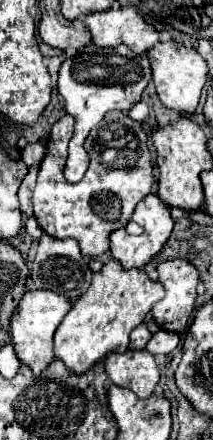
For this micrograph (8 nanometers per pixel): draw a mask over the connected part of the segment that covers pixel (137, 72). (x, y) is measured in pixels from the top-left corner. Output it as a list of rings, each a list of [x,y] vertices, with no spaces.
[[[94,44],[82,48],[76,56],[66,58],[58,74],[58,94],[64,98],[66,114],[74,118],[74,136],[70,140],[70,154],[64,168],[68,182],[80,182],[88,170],[88,154],[82,148],[90,130],[106,116],[110,110],[130,110],[140,102],[146,84],[150,82],[152,72],[146,54],[134,54],[126,46],[114,48],[96,48]]]

